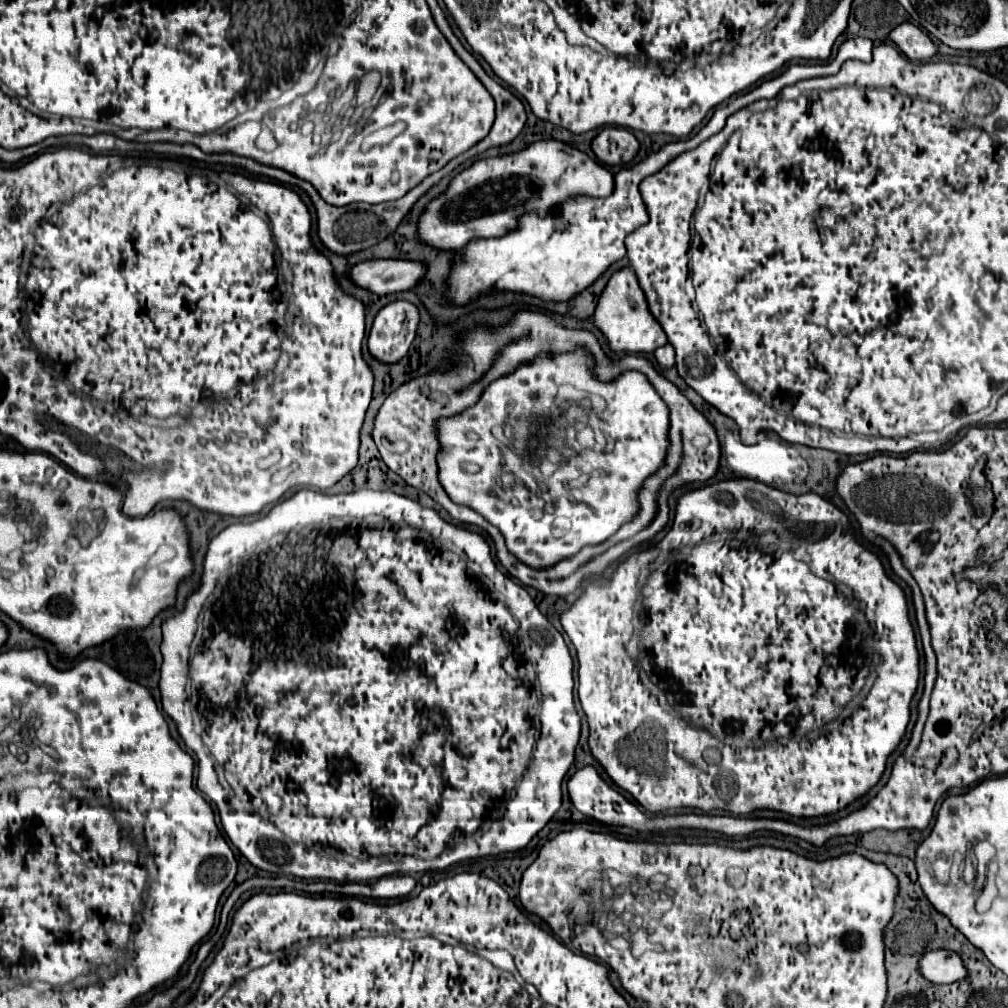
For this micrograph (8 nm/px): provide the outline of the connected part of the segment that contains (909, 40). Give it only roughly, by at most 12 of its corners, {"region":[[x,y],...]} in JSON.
{"region":[[911,22],[893,28],[889,38],[909,60],[937,54],[927,32]]}

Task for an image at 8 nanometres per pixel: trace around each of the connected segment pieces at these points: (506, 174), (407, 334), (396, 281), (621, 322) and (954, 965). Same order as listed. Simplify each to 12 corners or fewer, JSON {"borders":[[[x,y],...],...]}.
{"borders":[[[559,140],[461,170],[417,220],[459,250],[523,212],[605,198],[613,174]],[[397,300],[381,308],[367,340],[383,364],[399,362],[415,338],[419,312]],[[367,260],[349,270],[355,286],[377,296],[411,290],[425,266]],[[631,268],[611,276],[593,314],[611,352],[667,344]],[[947,950],[921,956],[919,972],[931,984],[967,976],[961,958]]]}

